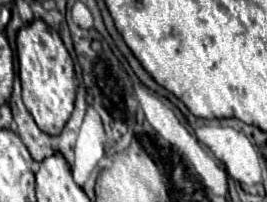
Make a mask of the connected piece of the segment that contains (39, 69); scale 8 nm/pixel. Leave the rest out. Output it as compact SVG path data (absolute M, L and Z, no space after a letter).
M36 18L24 24L18 30L16 38L16 52L18 52L18 76L22 84L22 100L36 120L38 128L46 134L60 134L66 120L74 108L74 64L72 58L62 44L56 30L52 30L44 20Z

